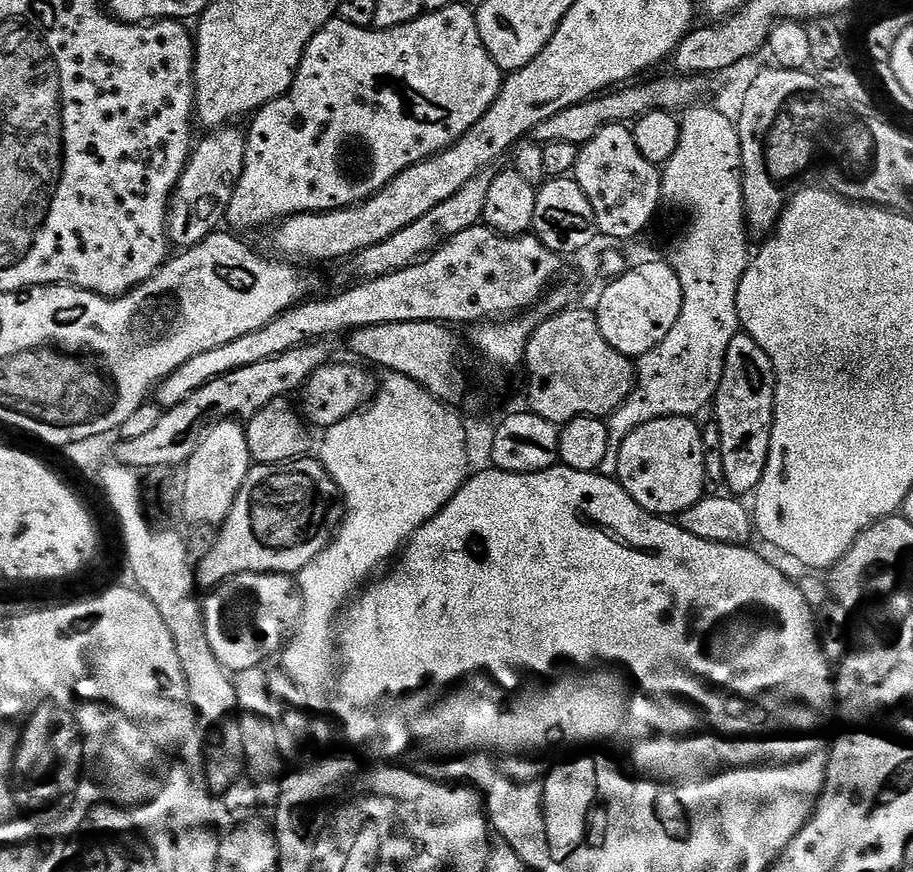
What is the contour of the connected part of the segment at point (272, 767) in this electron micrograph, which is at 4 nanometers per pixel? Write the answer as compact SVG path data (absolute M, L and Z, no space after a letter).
M260 665L253 669L235 673L233 680L235 682L235 694L238 696L239 709L243 712L240 716L240 725L242 726L245 777L253 782L256 791L258 791L258 800L261 807L274 810L281 800L281 782L286 775L285 757L284 753L278 750L273 724L263 715L252 714L254 712L263 713L268 707L268 691L266 690L268 672L263 665Z

